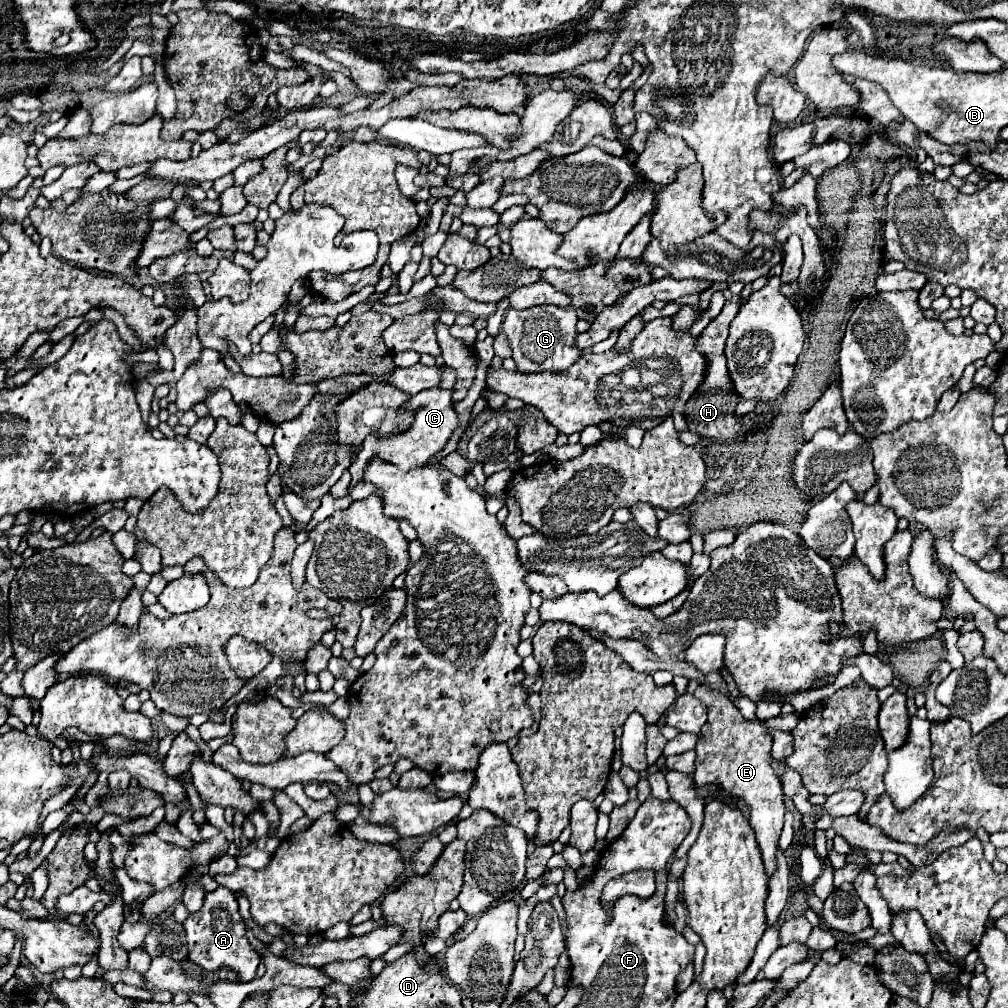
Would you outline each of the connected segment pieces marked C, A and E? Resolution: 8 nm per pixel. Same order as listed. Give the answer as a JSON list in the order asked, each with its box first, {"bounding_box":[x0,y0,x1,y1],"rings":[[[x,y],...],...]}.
[{"bounding_box":[348,388,460,486],"rings":[[[444,388],[422,390],[414,396],[410,396],[410,400],[404,404],[404,410],[412,412],[412,416],[414,416],[412,426],[408,426],[408,430],[398,432],[398,434],[388,434],[388,436],[376,436],[376,434],[366,436],[354,464],[348,468],[352,474],[352,486],[362,480],[362,466],[366,466],[366,460],[370,460],[370,456],[374,456],[374,454],[378,454],[378,456],[382,456],[382,460],[390,460],[398,468],[406,470],[406,468],[416,468],[416,466],[428,464],[428,460],[434,454],[444,450],[444,446],[448,444],[448,440],[460,426],[460,414],[456,412],[452,394],[454,394],[454,390],[444,390]]]},{"bounding_box":[184,886,260,982],"rings":[[[220,886],[214,892],[208,892],[204,906],[184,920],[184,930],[188,938],[188,958],[194,964],[210,972],[218,968],[230,968],[240,982],[250,982],[256,978],[260,954],[250,946],[246,938],[246,924],[238,912],[238,902],[232,890]]]},{"bounding_box":[694,685,784,878],"rings":[[[701,685],[694,693],[707,707],[706,724],[702,726],[696,744],[694,780],[698,780],[698,786],[720,784],[728,794],[744,800],[744,804],[750,808],[750,826],[756,832],[766,876],[770,878],[776,872],[776,856],[780,850],[778,838],[784,820],[782,780],[776,776],[770,756],[772,740],[766,736],[766,732],[762,732],[758,722],[748,722],[738,712],[738,708],[734,708],[734,704],[718,690],[710,690]]]}]

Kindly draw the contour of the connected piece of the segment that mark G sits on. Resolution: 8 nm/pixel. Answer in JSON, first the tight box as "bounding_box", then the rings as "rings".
{"bounding_box":[502,306,580,374],"rings":[[[532,306],[526,310],[510,308],[504,322],[502,332],[508,336],[512,346],[512,358],[516,362],[518,372],[532,374],[532,372],[564,372],[568,370],[574,360],[580,358],[580,350],[576,348],[576,322],[578,316],[574,312],[574,306]]]}

